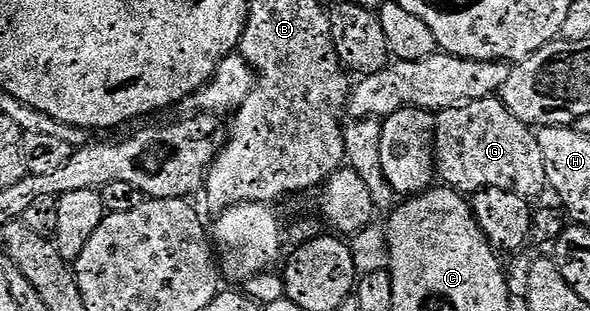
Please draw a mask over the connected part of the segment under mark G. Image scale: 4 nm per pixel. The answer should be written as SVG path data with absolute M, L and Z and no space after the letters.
M500 98L471 100L454 108L445 108L436 116L436 139L434 141L434 159L445 185L457 190L472 188L483 190L497 188L513 192L525 198L533 198L540 191L545 191L546 162L542 158L542 146L539 135L531 127L515 117Z

